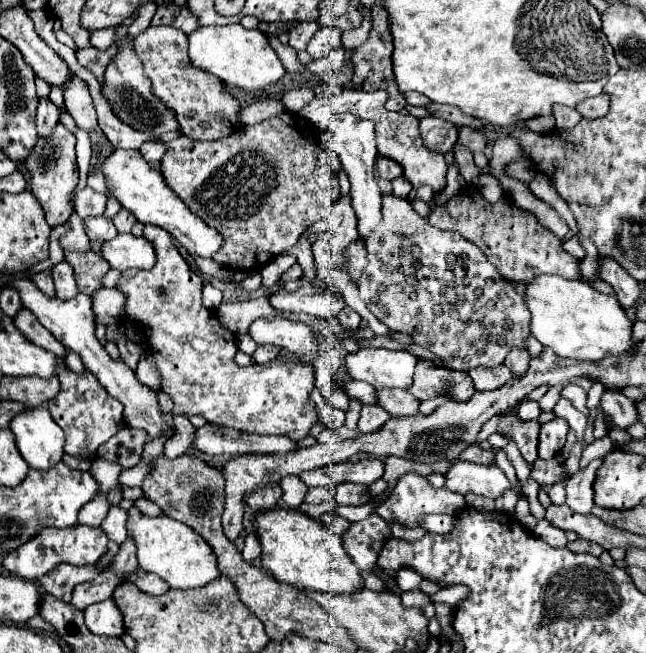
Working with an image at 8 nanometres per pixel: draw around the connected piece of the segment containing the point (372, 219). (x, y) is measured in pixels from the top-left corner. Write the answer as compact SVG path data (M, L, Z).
M339 114L339 120L331 122L331 128L327 134L323 134L327 143L327 149L333 150L343 164L343 170L349 176L351 182L351 200L353 208L359 220L359 236L367 240L373 234L373 226L381 224L381 190L375 180L375 158L377 158L377 148L375 148L375 126L371 120L361 120L355 114Z

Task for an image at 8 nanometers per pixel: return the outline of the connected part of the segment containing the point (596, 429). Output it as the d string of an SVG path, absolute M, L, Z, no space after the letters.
M598 409L596 419L593 423L593 436L595 439L600 439L607 436L608 432L605 414L601 409Z

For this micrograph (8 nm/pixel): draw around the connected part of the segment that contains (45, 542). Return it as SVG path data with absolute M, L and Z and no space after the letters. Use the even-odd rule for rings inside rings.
M75 524L71 528L43 526L23 546L19 546L13 552L7 552L7 556L3 558L3 566L25 580L35 580L37 576L43 576L45 572L53 570L61 562L67 562L73 566L85 566L85 564L97 562L105 552L107 552L107 534L101 528L91 528L83 524Z

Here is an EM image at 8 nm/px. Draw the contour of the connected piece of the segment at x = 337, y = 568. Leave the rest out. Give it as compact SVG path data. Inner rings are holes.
M273 508L263 514L255 514L255 530L261 540L261 562L275 580L291 584L311 592L335 592L353 594L365 588L361 570L345 554L343 542L321 522L305 516L299 510Z

